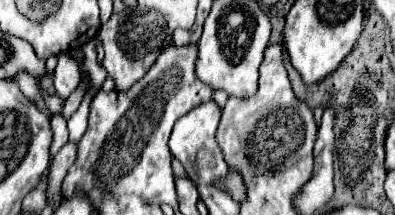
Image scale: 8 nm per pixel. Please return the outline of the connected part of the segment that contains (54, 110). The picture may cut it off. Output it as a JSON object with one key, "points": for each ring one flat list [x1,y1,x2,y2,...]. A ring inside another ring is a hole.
{"points":[[40,89,40,95,42,95,42,99,44,99,44,103,46,103,46,107,48,107,48,111,50,111,52,115,62,115,62,105,64,105,64,101,62,101,60,97,50,97,50,95,46,95,42,89]]}

